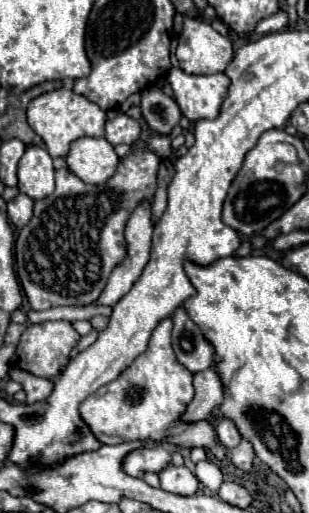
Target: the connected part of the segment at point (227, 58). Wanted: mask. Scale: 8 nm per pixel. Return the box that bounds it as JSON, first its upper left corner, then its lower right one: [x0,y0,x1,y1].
[176,17,232,75]

